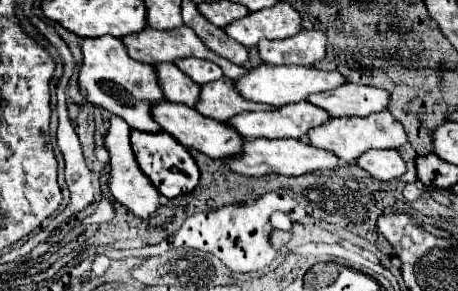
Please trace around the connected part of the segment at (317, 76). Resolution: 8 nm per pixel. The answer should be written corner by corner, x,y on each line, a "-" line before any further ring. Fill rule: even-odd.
266,63
254,67
250,73
242,75
242,77
234,79
234,87
242,97
246,97
250,101
272,105
272,107
304,101
312,93
330,91
344,83
346,83
346,79
336,71
318,71
314,67
302,67
302,65
266,65

